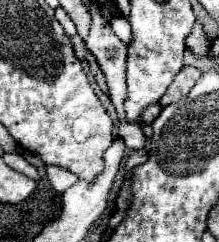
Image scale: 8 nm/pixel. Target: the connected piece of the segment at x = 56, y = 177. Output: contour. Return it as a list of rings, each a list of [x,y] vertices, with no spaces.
[[[47,165],[47,179],[51,181],[51,187],[59,193],[67,191],[71,185],[79,181],[71,171],[61,171],[61,167],[55,167],[55,165]]]

